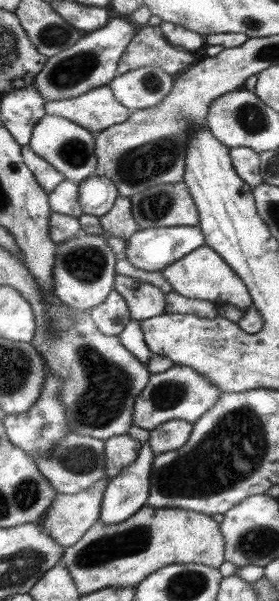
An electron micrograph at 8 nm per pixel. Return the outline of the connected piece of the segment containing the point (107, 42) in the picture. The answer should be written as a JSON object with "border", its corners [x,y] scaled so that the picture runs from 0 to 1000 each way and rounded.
{"border":[[[452,28],[391,30],[373,45],[326,52],[269,75],[168,97],[151,116],[129,123],[122,145],[158,168],[208,168],[294,158],[337,145],[380,143],[412,126],[430,92],[459,77],[495,45]]]}

